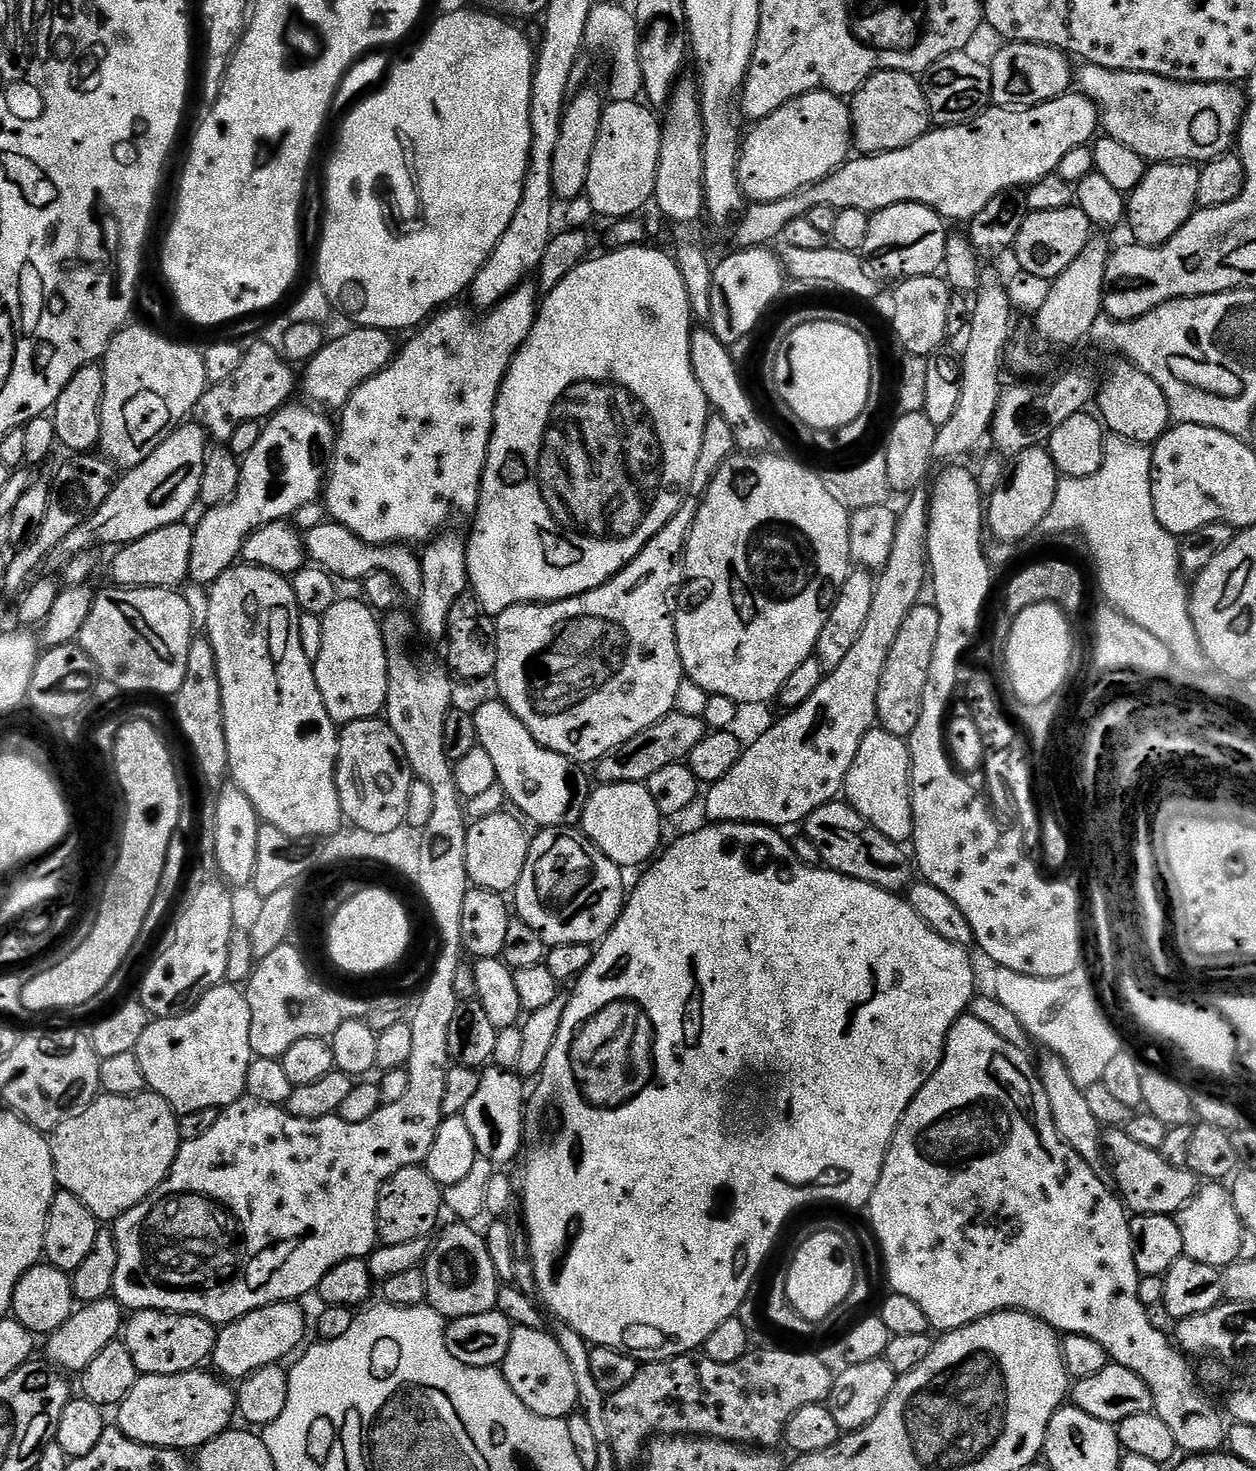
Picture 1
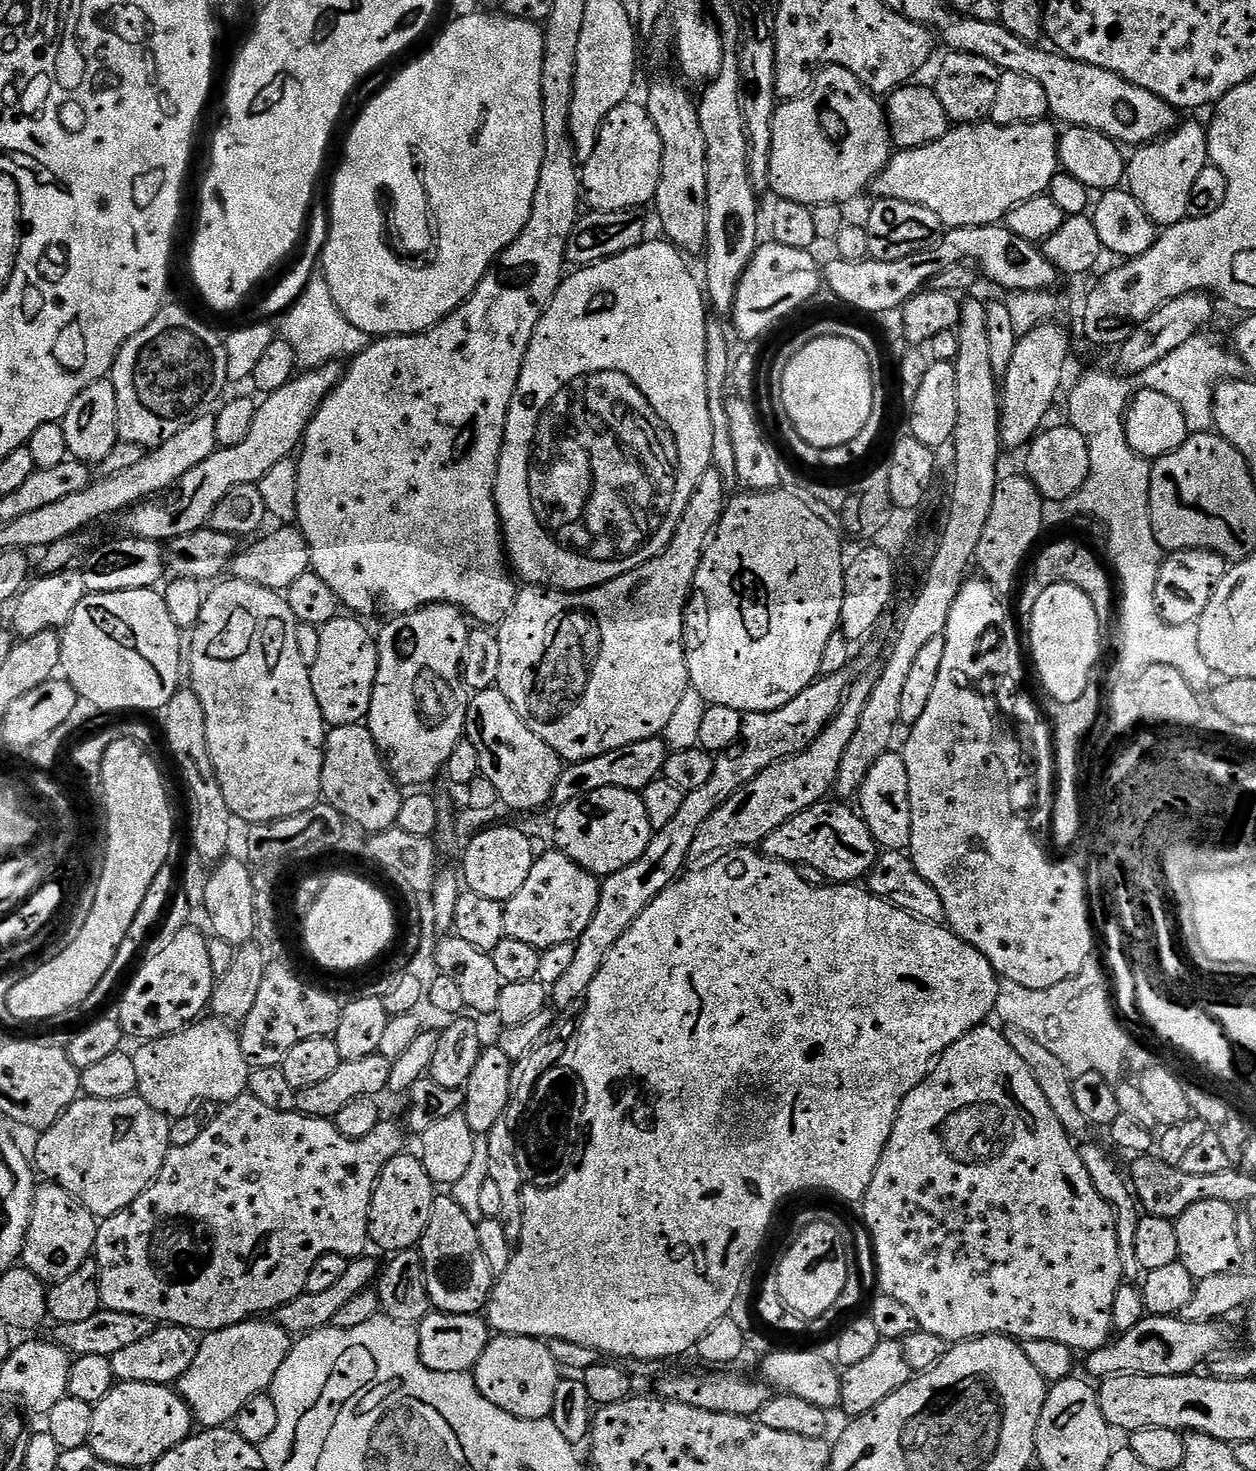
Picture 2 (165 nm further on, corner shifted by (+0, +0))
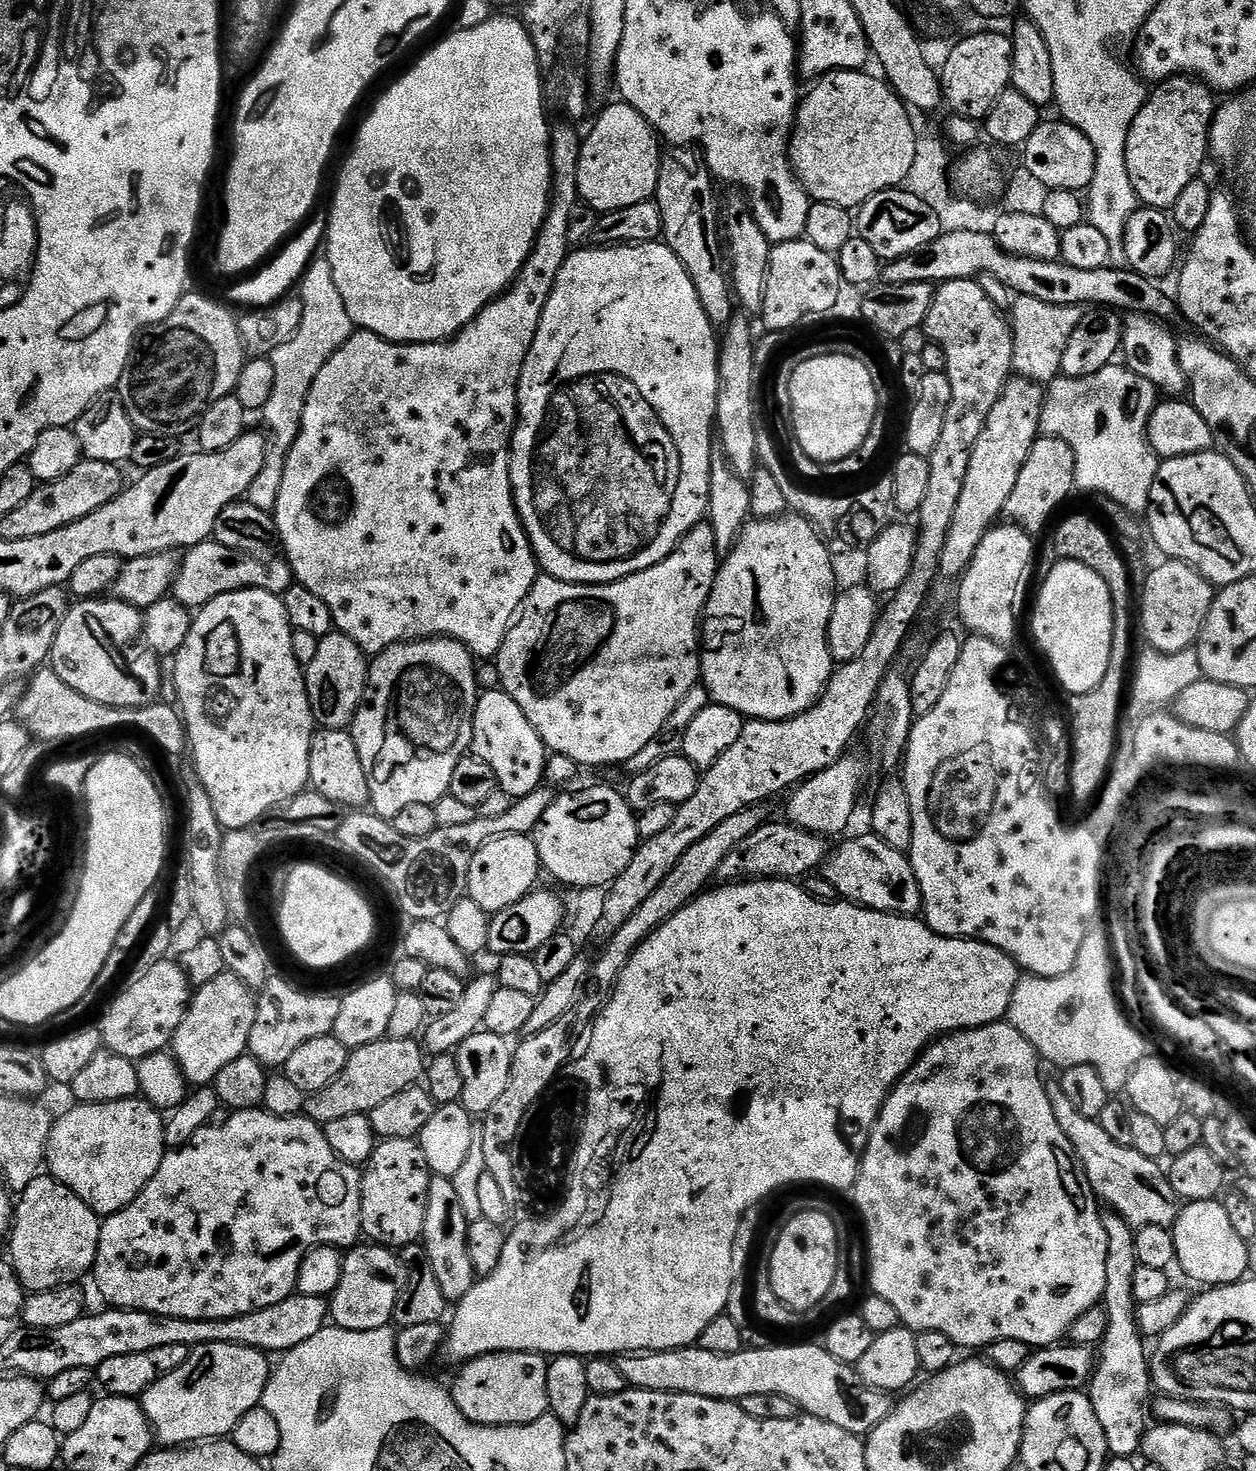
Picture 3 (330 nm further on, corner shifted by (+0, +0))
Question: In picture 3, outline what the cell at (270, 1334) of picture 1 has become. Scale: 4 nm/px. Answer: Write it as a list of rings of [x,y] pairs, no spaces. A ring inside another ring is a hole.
[[[198,1344],[189,1351],[186,1362],[174,1370],[174,1374],[166,1374],[150,1390],[146,1390],[142,1397],[144,1413],[152,1424],[152,1430],[157,1441],[160,1440],[165,1449],[171,1450],[187,1445],[189,1442],[216,1442],[221,1438],[231,1437],[234,1426],[250,1410],[254,1410],[263,1401],[264,1391],[268,1385],[270,1375],[269,1357],[263,1352],[254,1350],[250,1346],[237,1344]]]

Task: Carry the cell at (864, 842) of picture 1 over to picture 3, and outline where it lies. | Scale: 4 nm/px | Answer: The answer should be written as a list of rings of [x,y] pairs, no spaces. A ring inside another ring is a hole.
[[[791,822],[784,824],[761,824],[754,834],[750,834],[726,858],[722,858],[718,876],[724,882],[740,882],[745,878],[759,878],[762,880],[791,880],[807,877],[815,873],[823,865],[829,851],[830,844],[823,836],[815,836],[813,832],[807,832],[797,828]]]

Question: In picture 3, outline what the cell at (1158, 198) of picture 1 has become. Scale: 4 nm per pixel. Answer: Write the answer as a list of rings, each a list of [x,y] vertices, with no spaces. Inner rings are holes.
[[[1174,76],[1170,80],[1165,80],[1159,85],[1160,88],[1149,95],[1148,101],[1142,106],[1142,110],[1138,110],[1138,118],[1134,118],[1134,122],[1130,126],[1130,134],[1126,138],[1126,174],[1130,174],[1130,186],[1134,186],[1136,191],[1136,199],[1141,205],[1149,208],[1161,210],[1171,210],[1174,202],[1178,202],[1178,198],[1182,194],[1185,186],[1190,186],[1190,182],[1194,182],[1200,175],[1200,167],[1204,164],[1204,159],[1207,161],[1210,156],[1210,137],[1212,135],[1212,118],[1218,107],[1217,101],[1214,99],[1214,93],[1203,80],[1193,78],[1191,76]]]

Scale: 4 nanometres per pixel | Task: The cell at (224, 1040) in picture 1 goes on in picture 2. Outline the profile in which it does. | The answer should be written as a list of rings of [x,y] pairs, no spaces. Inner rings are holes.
[[[220,1018],[204,1019],[197,1019],[180,1032],[171,1032],[169,1036],[141,1043],[137,1047],[140,1049],[131,1053],[134,1071],[138,1073],[138,1095],[154,1110],[163,1112],[169,1118],[189,1115],[199,1100],[213,1100],[216,1106],[223,1106],[248,1091],[250,1065],[240,1045],[237,1029]]]

